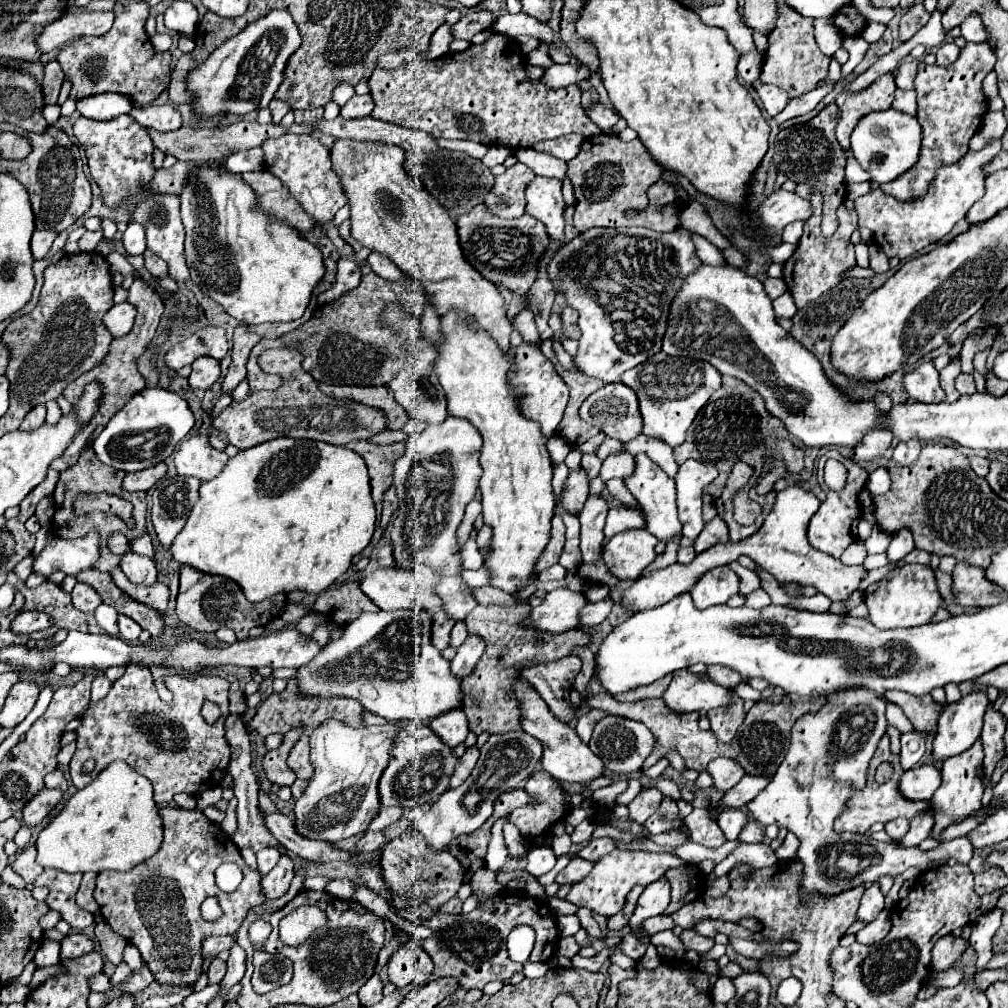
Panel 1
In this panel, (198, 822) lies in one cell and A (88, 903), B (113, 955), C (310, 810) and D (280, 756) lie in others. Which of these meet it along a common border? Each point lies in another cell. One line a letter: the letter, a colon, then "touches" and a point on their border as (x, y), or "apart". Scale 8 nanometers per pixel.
A: touches (93, 893)
B: touches (116, 931)
C: apart
D: apart

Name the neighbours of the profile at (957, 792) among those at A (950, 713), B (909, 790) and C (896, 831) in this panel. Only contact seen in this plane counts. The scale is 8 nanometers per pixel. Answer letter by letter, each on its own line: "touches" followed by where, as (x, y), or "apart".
A: touches (961, 753)
B: touches (937, 787)
C: apart

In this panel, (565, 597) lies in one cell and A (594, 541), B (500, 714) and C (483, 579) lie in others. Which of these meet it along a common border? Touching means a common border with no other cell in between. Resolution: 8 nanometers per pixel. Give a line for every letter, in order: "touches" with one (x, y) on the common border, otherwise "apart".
A: apart
B: touches (527, 626)
C: apart

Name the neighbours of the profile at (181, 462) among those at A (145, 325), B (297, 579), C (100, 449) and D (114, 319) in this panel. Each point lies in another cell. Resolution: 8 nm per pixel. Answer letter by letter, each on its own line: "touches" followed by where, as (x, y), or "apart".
A: apart
B: touches (218, 474)
C: touches (177, 446)
D: apart

